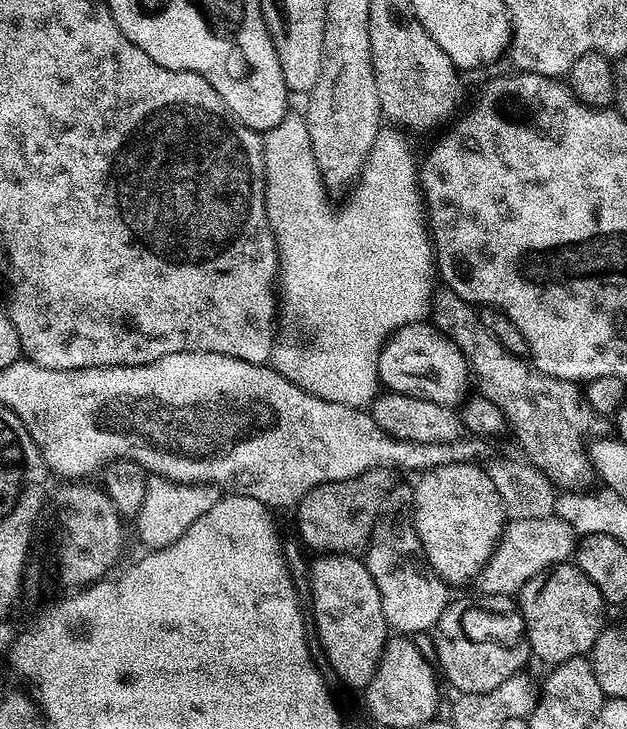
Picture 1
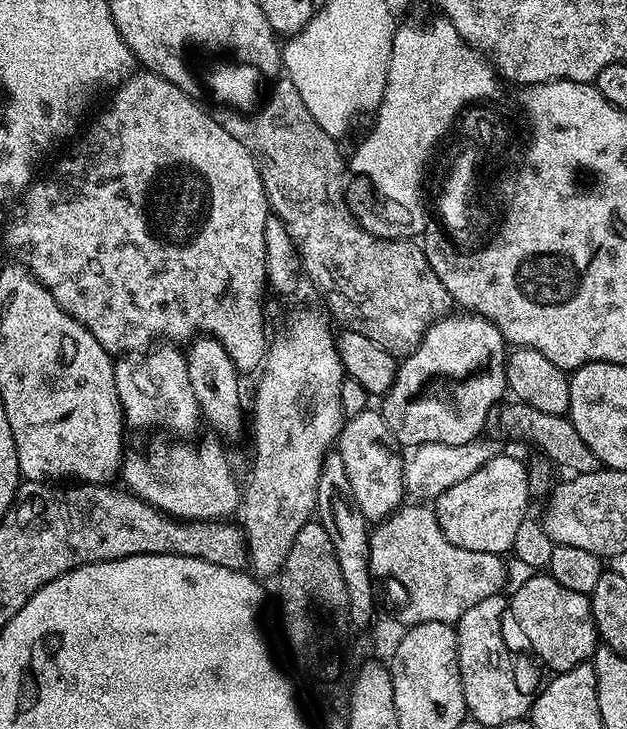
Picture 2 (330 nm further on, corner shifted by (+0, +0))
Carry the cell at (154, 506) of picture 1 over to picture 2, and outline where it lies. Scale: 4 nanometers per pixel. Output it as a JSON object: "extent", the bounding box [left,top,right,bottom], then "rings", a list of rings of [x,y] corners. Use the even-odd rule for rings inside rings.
{"extent":[114,342,202,438],"rings":[[[164,342],[139,354],[124,354],[115,361],[114,382],[127,427],[165,428],[177,432],[177,437],[188,438],[196,427],[201,427],[202,417],[198,398],[190,386],[188,357],[179,347]]]}

